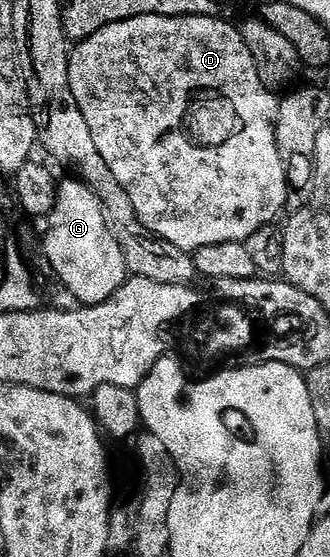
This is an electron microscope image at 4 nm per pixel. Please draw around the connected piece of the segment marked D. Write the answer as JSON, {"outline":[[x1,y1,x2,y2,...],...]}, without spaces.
{"outline":[[142,16,129,18,125,22,113,22,97,30,97,34,93,34,88,40,78,41,70,49,69,86,72,101,85,118,85,126,89,126,89,134,93,138,93,146,97,146,97,154,105,158,105,166,109,166,113,178,117,178,117,182,125,190,143,229,157,239,194,254,203,247,245,242,257,230,268,227,274,221,271,219,282,210,283,203,287,200,287,176,283,173,284,157,275,142,277,100,276,97,271,97,274,95,262,84,253,57,235,24,226,24,219,16]]}

